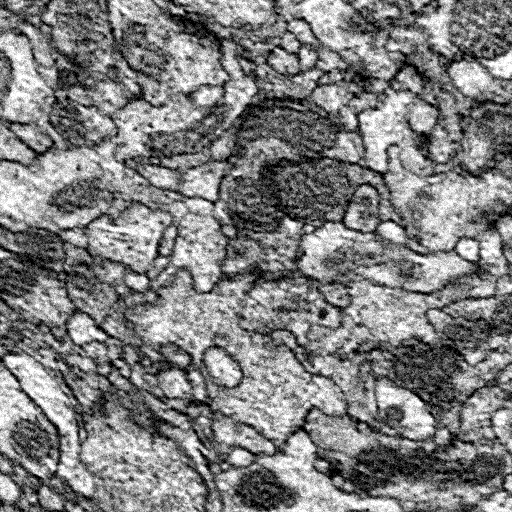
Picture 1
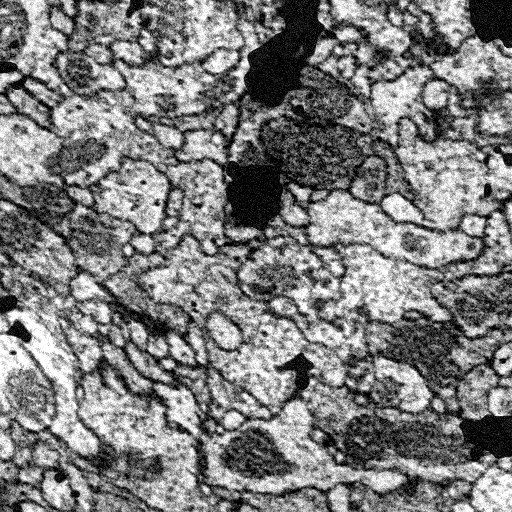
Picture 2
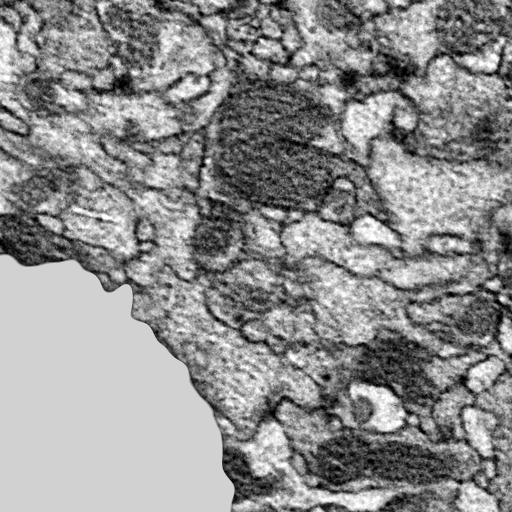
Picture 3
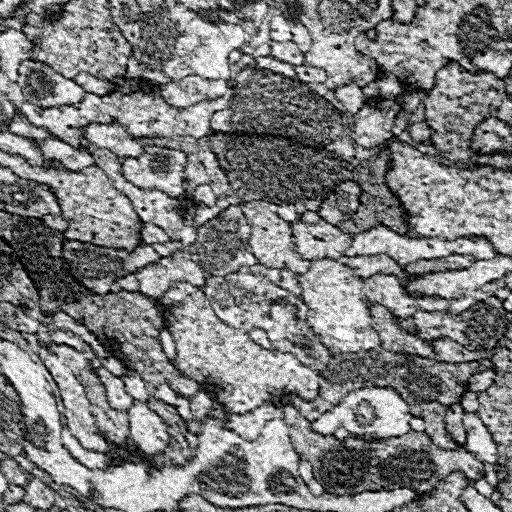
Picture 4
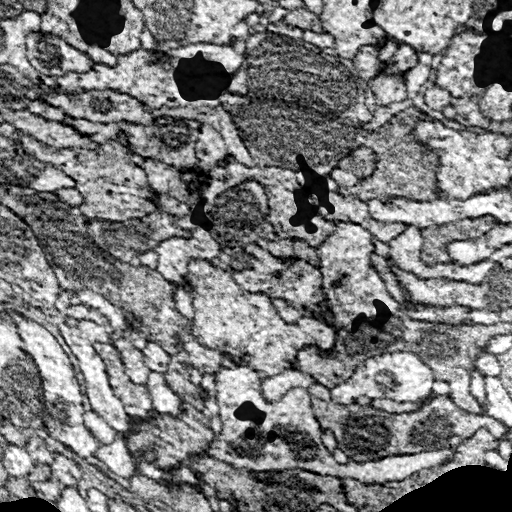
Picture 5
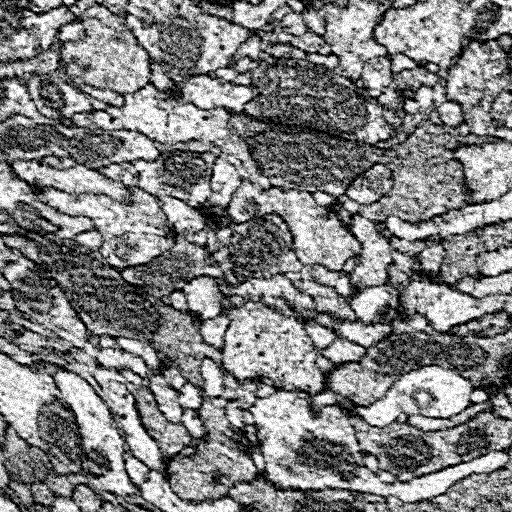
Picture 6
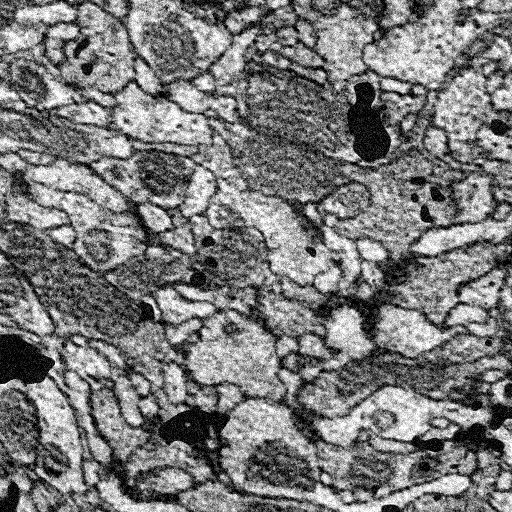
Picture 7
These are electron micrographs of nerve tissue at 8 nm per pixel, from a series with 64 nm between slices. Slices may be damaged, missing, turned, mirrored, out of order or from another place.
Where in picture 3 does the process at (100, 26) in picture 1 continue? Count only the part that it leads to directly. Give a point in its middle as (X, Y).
(53, 0)

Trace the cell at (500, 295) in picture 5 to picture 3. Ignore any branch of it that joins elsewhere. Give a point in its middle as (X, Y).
(463, 321)

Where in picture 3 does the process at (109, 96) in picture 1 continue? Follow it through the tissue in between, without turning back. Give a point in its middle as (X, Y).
(104, 80)

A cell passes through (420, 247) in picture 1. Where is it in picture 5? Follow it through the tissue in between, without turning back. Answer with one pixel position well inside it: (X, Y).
(470, 163)

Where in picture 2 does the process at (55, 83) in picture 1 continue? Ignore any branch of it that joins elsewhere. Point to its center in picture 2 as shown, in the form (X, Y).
(64, 25)

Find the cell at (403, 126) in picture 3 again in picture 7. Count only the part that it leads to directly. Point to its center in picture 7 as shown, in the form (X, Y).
(435, 139)

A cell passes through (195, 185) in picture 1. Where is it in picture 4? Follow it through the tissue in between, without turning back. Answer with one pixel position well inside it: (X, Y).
(164, 169)

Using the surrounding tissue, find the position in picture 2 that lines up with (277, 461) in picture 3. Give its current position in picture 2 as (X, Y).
(300, 438)

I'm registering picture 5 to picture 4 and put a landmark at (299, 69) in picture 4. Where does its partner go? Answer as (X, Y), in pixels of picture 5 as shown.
(311, 36)

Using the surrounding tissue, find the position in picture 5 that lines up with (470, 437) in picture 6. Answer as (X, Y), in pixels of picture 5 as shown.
(429, 425)

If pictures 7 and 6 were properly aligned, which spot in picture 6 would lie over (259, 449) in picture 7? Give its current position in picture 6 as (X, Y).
(300, 437)

